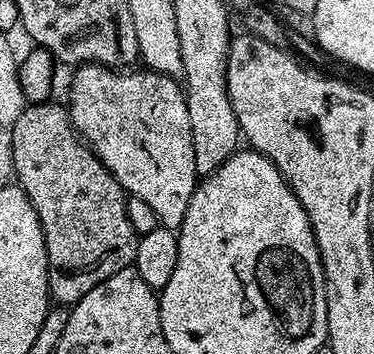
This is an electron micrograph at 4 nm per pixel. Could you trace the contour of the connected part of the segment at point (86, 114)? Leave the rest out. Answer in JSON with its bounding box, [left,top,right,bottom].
[69,63,197,232]

